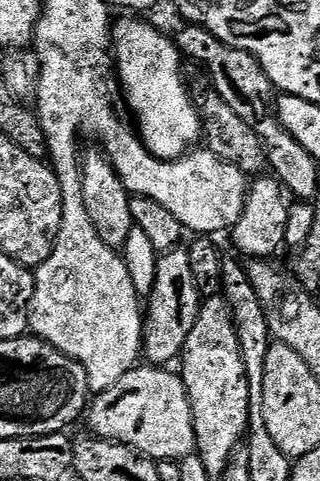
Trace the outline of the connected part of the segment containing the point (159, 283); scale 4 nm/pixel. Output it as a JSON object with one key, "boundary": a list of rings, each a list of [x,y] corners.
{"boundary":[[[180,246],[172,252],[162,253],[157,262],[157,278],[153,282],[153,290],[145,300],[141,352],[148,365],[167,366],[170,365],[170,360],[180,359],[189,338],[189,330],[193,330],[193,322],[197,322],[199,317],[200,307],[201,293],[189,270],[186,247]]]}

